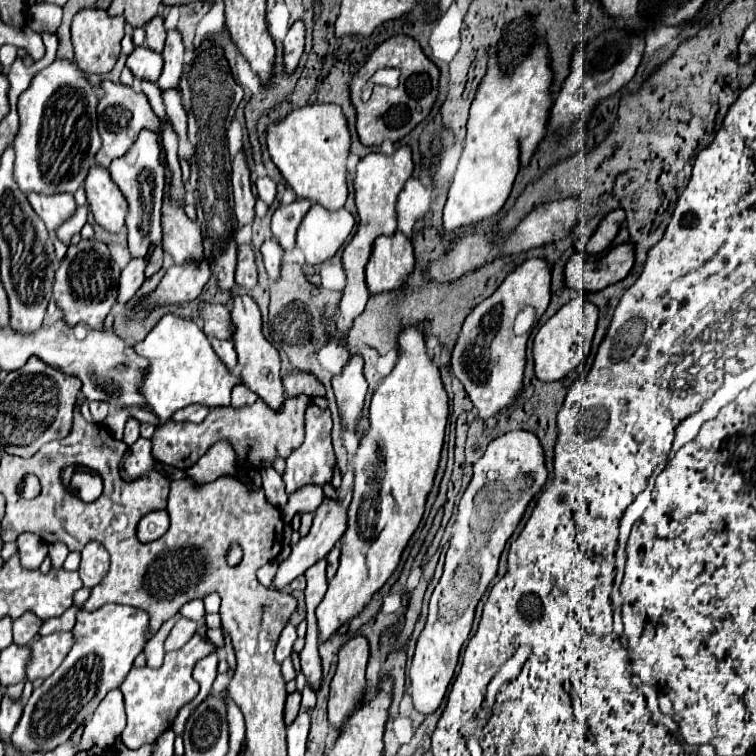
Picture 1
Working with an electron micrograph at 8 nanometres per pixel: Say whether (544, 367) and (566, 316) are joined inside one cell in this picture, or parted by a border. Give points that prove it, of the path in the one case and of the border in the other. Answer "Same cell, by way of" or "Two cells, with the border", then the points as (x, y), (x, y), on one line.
Same cell, by way of (553, 340)

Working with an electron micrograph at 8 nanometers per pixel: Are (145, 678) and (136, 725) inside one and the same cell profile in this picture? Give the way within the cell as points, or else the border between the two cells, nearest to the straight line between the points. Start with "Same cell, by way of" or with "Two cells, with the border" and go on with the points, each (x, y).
Same cell, by way of (146, 702)

